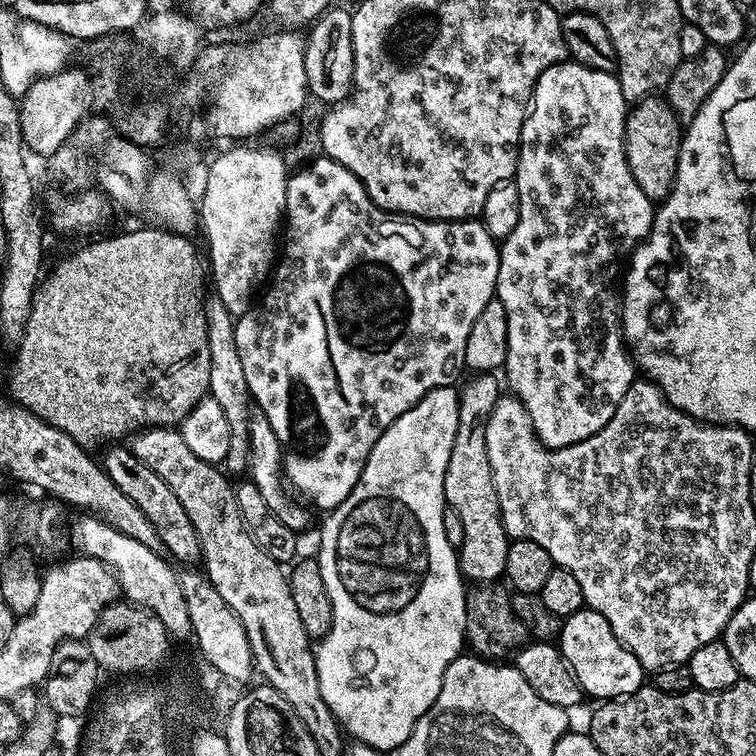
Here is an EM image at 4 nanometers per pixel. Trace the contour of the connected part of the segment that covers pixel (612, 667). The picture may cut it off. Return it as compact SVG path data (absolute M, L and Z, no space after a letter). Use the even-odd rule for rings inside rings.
M583 606L567 616L560 626L558 647L585 697L593 696L596 702L618 700L621 696L629 696L645 687L645 668L616 637L614 630L610 630L610 622L606 622L606 618L602 618L602 614L593 608Z

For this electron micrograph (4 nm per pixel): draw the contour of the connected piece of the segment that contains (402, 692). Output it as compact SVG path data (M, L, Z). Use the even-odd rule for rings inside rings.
M455 387L435 388L406 414L402 414L392 423L378 442L374 442L374 450L370 450L366 466L362 470L360 480L354 490L336 508L327 513L324 529L320 532L320 553L318 559L322 570L322 582L326 582L326 594L330 594L332 603L332 625L330 630L315 645L316 669L318 670L318 686L322 690L322 698L326 706L337 718L338 724L345 733L352 735L353 741L377 748L381 754L391 754L395 748L402 746L406 738L414 730L414 726L434 706L434 698L438 698L438 690L442 690L442 678L446 674L446 666L454 662L454 658L465 651L466 641L466 581L460 575L460 561L457 549L448 541L448 528L444 525L446 501L444 498L444 479L446 466L450 462L450 450L454 446L454 434L458 430L458 406L460 397Z

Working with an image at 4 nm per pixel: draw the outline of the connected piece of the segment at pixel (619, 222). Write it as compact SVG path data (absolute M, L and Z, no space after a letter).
M561 62L549 66L538 78L532 92L532 103L528 105L524 124L520 127L520 157L514 177L518 186L518 226L514 226L514 230L510 230L510 234L500 244L495 299L500 300L506 310L506 358L502 376L505 376L503 379L506 381L507 391L522 402L524 411L530 414L536 437L546 448L565 448L598 434L598 430L602 430L602 426L606 426L606 422L614 418L618 402L626 398L626 390L630 390L632 381L638 376L638 369L624 342L624 330L620 327L622 292L618 281L622 276L622 261L631 257L636 245L645 240L652 229L654 201L646 198L642 190L638 190L638 182L634 182L634 174L630 174L630 166L624 153L625 115L626 101L615 74L587 68L575 62Z

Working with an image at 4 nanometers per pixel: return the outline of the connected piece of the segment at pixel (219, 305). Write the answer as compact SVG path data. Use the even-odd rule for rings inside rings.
M212 292L205 297L204 313L207 318L207 342L210 349L210 386L209 395L212 395L216 402L222 406L222 412L226 416L227 426L230 430L230 441L227 446L226 458L223 467L227 473L234 475L238 472L245 473L248 466L249 454L249 418L252 413L252 399L248 395L248 383L246 382L246 374L243 373L242 360L238 355L237 342L234 339L236 333L235 319L229 314L225 308L225 303Z

